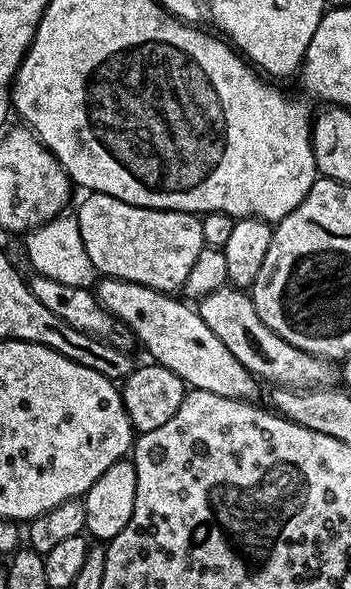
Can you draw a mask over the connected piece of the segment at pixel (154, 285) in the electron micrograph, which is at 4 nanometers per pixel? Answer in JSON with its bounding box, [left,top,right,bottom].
[77,192,205,293]

